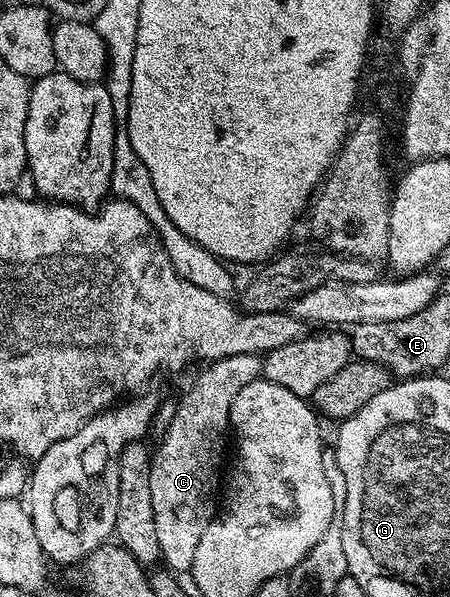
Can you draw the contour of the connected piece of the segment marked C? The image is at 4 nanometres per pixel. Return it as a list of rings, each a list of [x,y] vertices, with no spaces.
[[[230,355],[208,362],[204,367],[207,368],[192,381],[191,388],[177,399],[173,421],[169,421],[166,431],[162,432],[160,439],[163,440],[159,448],[154,448],[149,469],[149,497],[153,501],[153,521],[157,524],[157,545],[161,545],[162,562],[175,573],[190,572],[201,533],[205,533],[217,515],[217,496],[221,491],[219,470],[223,467],[223,446],[229,443],[233,397],[237,397],[246,383],[261,375],[261,359],[257,355]]]

